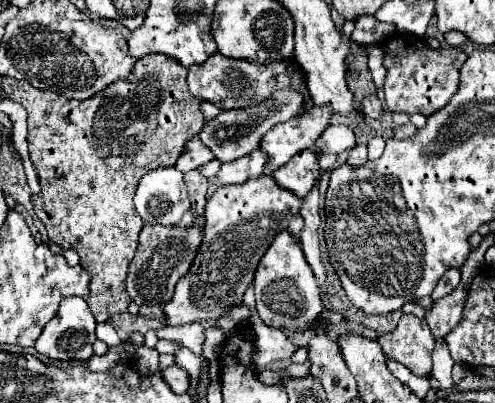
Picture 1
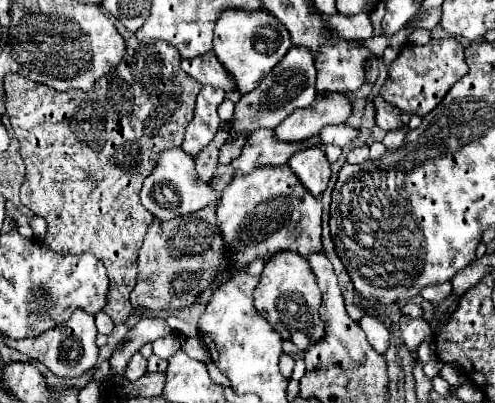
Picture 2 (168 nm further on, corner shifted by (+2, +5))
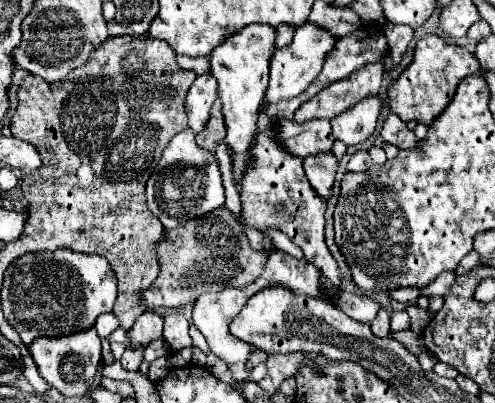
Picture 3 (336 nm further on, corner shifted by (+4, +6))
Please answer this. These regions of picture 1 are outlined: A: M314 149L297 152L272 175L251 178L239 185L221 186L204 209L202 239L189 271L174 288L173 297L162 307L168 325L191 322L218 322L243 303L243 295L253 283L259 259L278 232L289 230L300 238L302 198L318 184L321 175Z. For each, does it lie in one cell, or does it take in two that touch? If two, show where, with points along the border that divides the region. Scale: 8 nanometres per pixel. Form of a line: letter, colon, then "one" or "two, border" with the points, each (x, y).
A: two, border (272, 175), (272, 179), (278, 185), (301, 199)

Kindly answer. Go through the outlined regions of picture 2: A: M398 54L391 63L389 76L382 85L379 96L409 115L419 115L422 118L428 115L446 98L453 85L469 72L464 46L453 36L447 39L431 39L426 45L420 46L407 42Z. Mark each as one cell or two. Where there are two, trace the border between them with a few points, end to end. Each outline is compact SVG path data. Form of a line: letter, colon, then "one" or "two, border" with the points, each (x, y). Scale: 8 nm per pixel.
A: one

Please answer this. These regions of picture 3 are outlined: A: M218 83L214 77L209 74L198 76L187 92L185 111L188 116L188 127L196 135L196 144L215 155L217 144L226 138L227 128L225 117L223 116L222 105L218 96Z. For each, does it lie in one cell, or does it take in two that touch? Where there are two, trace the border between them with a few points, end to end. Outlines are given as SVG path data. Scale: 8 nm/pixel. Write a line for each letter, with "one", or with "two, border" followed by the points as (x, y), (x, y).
A: two, border (218, 98), (212, 104), (208, 120), (197, 135)

